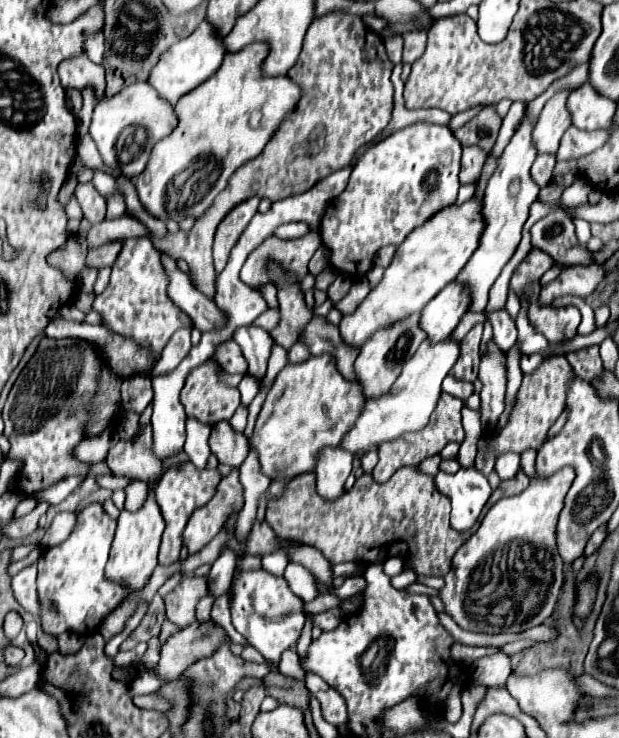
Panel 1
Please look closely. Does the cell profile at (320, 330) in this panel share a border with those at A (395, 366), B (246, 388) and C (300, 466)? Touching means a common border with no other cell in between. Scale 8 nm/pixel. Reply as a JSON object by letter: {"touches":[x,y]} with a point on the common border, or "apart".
{"A":{"touches":[353,365]},"B":"apart","C":{"touches":[335,365]}}

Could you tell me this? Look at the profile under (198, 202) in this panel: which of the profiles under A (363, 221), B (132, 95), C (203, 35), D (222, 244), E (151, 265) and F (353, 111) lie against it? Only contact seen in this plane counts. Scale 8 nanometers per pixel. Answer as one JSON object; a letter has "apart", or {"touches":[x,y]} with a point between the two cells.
{"A":"apart","B":{"touches":[157,141]},"C":{"touches":[203,81]},"D":"apart","E":"apart","F":{"touches":[263,147]}}

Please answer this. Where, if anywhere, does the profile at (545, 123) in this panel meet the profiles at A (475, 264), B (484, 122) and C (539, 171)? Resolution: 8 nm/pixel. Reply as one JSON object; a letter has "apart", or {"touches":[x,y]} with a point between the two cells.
{"A":{"touches":[531,140]},"B":"apart","C":{"touches":[546,153]}}

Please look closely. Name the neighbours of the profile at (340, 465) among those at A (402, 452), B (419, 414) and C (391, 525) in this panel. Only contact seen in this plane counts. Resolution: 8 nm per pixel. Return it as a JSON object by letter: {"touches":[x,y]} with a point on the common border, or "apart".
{"A":"apart","B":{"touches":[345,450]},"C":{"touches":[320,494]}}

